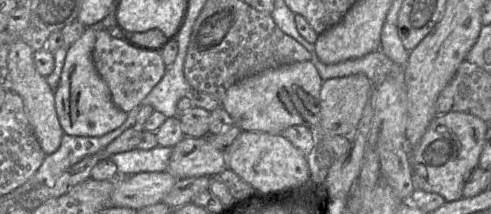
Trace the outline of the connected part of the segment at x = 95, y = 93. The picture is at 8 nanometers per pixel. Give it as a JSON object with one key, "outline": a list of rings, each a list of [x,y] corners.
{"outline":[[[86,27],[82,36],[72,44],[55,91],[55,108],[60,125],[64,133],[71,136],[103,136],[120,127],[128,118],[128,113],[113,103],[110,89],[93,62],[96,30],[96,27]]]}

